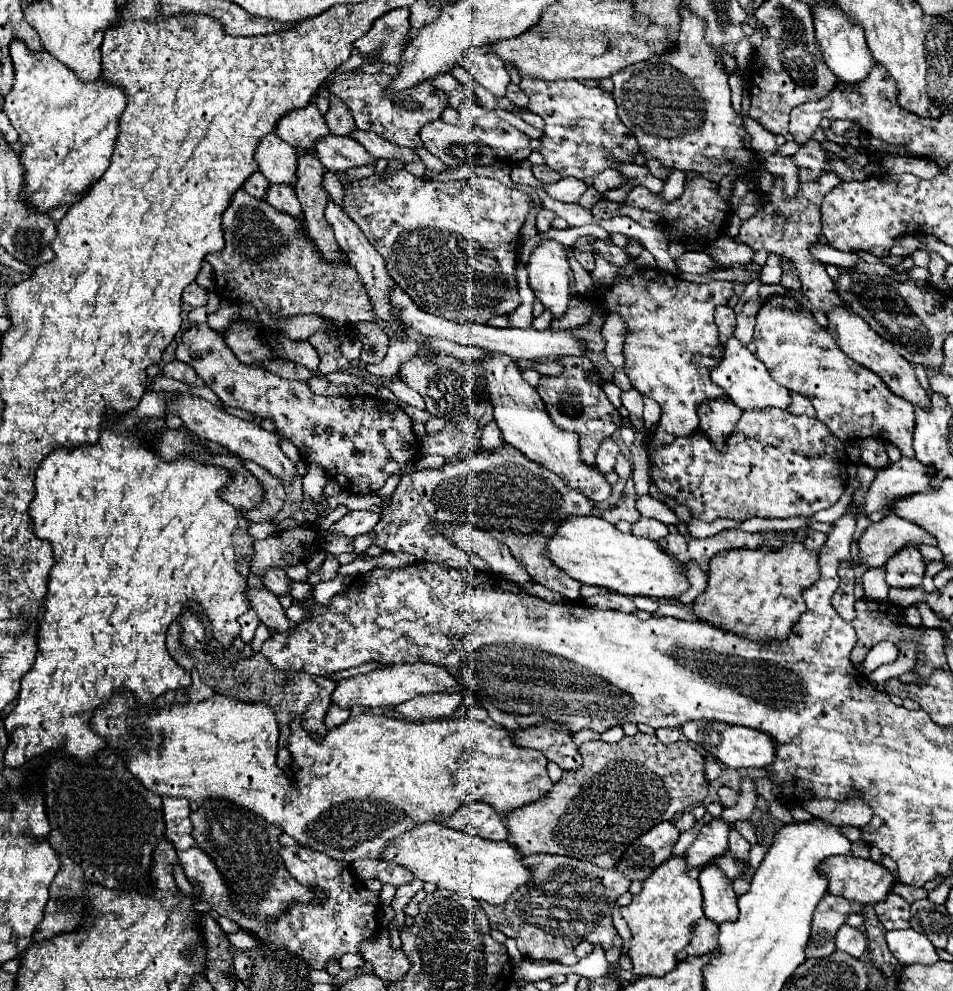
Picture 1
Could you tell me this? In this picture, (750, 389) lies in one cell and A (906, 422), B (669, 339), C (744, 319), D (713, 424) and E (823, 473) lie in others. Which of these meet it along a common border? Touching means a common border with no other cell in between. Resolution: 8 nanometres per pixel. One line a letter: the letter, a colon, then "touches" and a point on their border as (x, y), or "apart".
A: touches (771, 374)
B: touches (716, 383)
C: touches (739, 340)
D: touches (736, 405)
E: touches (765, 408)

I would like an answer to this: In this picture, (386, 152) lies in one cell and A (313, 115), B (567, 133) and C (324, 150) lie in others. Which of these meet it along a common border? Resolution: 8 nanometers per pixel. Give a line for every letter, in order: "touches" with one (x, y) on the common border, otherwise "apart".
A: apart
B: apart
C: touches (363, 146)

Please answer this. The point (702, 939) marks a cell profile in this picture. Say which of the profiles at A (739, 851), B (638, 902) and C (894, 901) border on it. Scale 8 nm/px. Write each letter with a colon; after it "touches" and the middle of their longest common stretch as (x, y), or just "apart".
A: apart
B: touches (688, 939)
C: apart

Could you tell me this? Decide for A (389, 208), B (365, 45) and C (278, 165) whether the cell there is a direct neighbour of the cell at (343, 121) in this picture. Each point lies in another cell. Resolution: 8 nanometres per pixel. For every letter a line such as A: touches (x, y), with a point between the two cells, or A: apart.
A: apart
B: apart
C: apart

